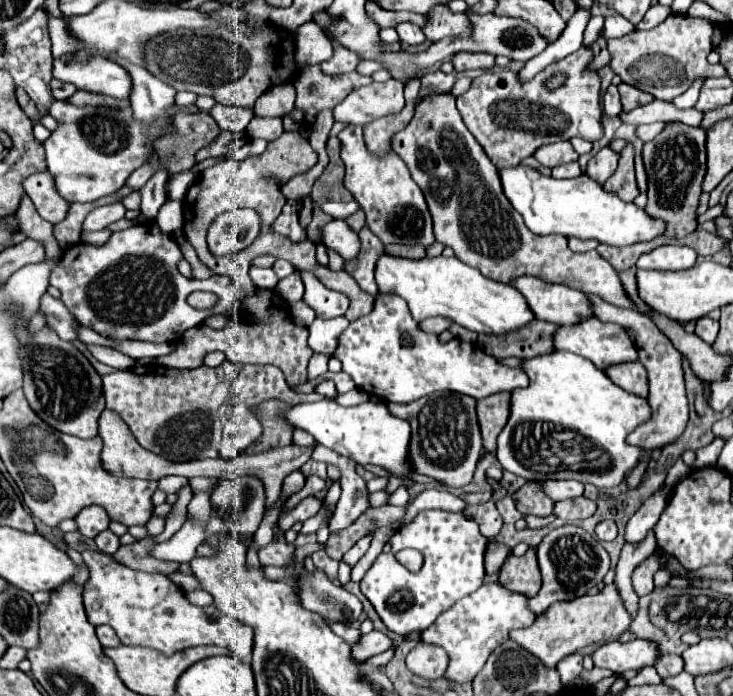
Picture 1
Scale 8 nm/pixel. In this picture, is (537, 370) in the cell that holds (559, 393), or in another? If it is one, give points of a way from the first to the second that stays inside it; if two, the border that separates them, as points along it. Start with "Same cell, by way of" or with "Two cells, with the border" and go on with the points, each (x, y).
Same cell, by way of (551, 376)

